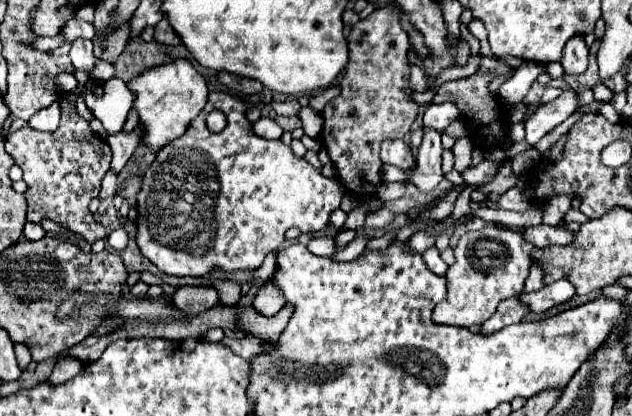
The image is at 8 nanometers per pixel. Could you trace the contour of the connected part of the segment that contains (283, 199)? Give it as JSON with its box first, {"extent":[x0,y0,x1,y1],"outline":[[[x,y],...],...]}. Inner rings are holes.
{"extent":[137,91,345,277],"outline":[[[215,91],[215,93],[209,93],[209,99],[207,99],[207,105],[203,107],[203,111],[195,117],[195,121],[191,121],[191,125],[187,127],[187,131],[183,133],[183,137],[177,137],[175,141],[171,141],[169,145],[165,145],[155,161],[149,165],[149,169],[145,171],[143,175],[143,187],[137,195],[137,209],[139,209],[139,217],[137,217],[137,245],[141,249],[141,253],[153,263],[157,265],[163,273],[169,273],[169,275],[193,275],[193,277],[201,277],[201,275],[207,275],[211,269],[219,267],[219,269],[225,269],[225,271],[235,271],[235,269],[257,269],[265,255],[271,253],[273,249],[281,247],[283,241],[285,241],[285,231],[291,229],[291,227],[297,227],[301,233],[307,233],[307,235],[317,235],[327,223],[329,223],[329,215],[339,207],[341,203],[341,197],[345,193],[345,187],[337,181],[337,179],[327,179],[323,177],[309,161],[305,159],[297,159],[291,151],[291,147],[287,147],[285,143],[281,143],[279,139],[275,141],[267,141],[259,135],[253,133],[253,125],[251,121],[245,117],[245,105],[243,101],[235,99],[233,95],[229,93],[223,93],[223,91]],[[211,111],[223,111],[225,117],[227,117],[227,125],[221,133],[213,133],[209,131],[207,127],[207,115]]]}

